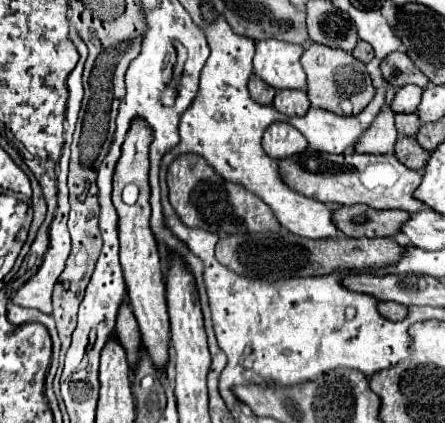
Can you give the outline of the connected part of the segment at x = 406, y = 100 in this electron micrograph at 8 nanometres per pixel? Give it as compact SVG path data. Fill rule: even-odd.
M407 85L407 87L401 87L391 103L391 109L395 113L415 113L417 107L419 107L419 99L421 99L421 93L423 89L421 87L415 87L415 85Z

